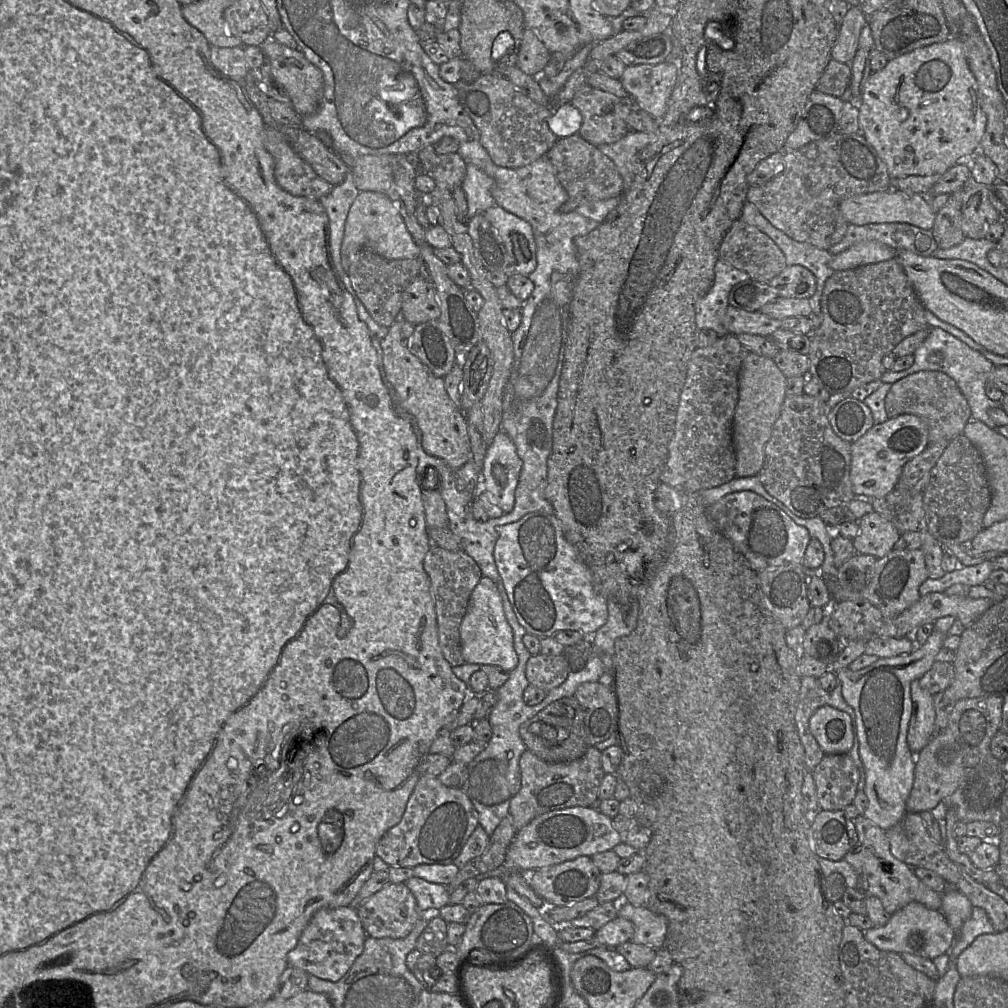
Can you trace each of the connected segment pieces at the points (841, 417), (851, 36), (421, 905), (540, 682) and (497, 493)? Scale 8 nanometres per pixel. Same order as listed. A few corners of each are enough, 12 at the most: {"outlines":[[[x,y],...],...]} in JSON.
{"outlines":[[[853,397],[839,401],[828,418],[849,443],[875,424],[870,408]],[[851,6],[831,57],[850,64],[868,17]],[[412,876],[406,886],[422,913],[450,903],[449,888]],[[531,655],[530,685],[549,691],[571,672],[561,655]],[[500,430],[488,445],[483,490],[504,513],[515,503],[523,465]]]}

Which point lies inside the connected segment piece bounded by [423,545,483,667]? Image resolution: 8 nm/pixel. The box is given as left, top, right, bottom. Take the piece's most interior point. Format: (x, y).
(453, 575)

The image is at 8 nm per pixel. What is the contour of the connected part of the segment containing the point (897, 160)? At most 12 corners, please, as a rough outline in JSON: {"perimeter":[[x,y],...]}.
{"perimeter":[[956,37],[866,79],[859,132],[892,178],[979,152],[987,117]]}

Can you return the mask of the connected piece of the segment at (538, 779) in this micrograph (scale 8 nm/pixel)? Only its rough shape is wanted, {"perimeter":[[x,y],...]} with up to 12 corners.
{"perimeter":[[590,746],[568,762],[526,750],[509,815],[516,831],[554,810],[593,806],[606,772]]}

